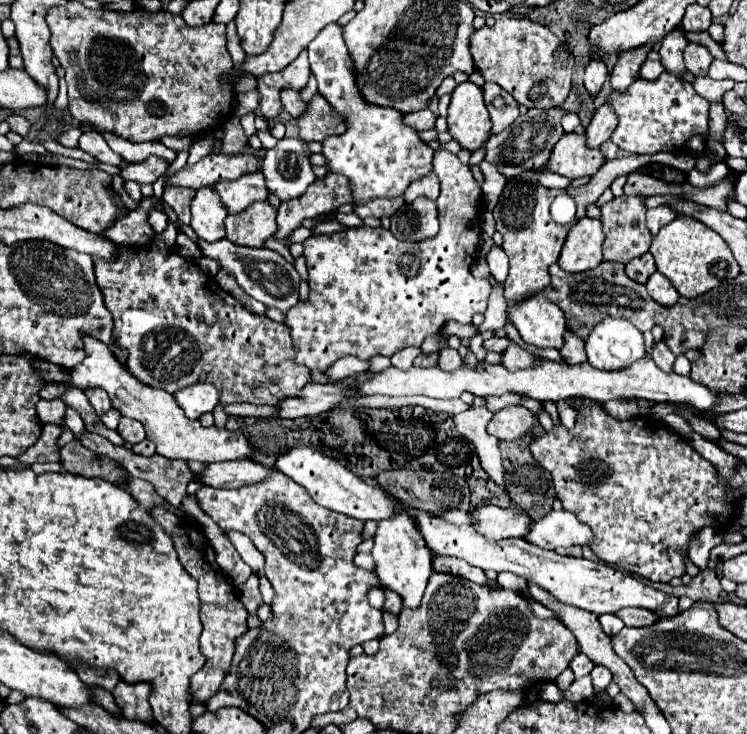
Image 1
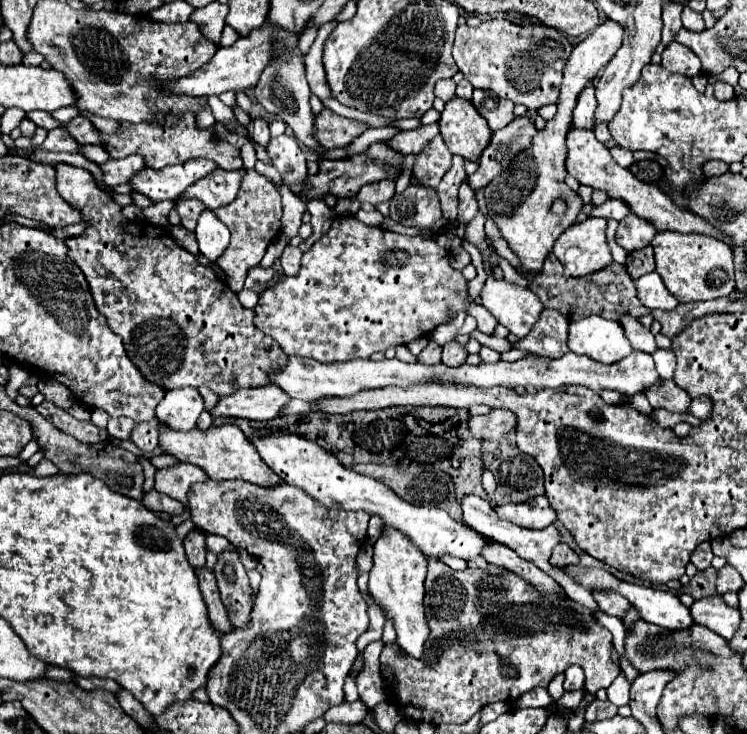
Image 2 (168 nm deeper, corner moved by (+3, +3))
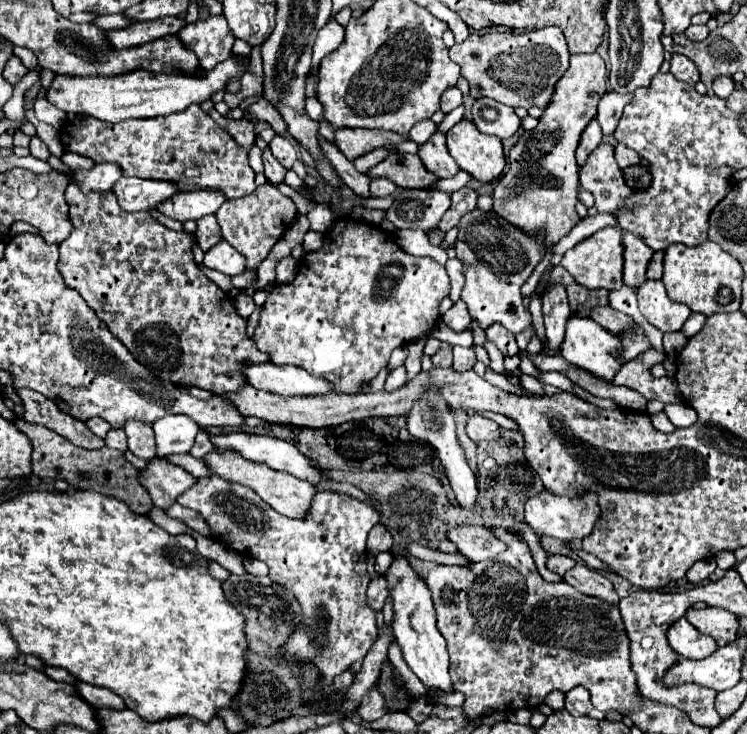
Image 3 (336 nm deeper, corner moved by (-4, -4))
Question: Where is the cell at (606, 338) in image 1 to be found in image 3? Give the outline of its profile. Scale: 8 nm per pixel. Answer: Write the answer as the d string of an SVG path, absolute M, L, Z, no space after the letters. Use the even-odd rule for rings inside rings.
M573 316L569 322L567 322L567 332L565 332L565 340L561 344L561 356L575 364L575 366L581 366L585 370L589 370L591 374L611 382L613 376L619 372L619 368L623 366L623 344L621 340L607 332L603 326L595 324L595 320L591 318L579 318L579 316ZM615 352L619 352L619 356L615 356Z

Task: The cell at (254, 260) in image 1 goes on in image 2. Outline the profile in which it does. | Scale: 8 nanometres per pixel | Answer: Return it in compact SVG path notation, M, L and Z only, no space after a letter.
M256 267L252 269L252 273L248 273L246 277L246 289L252 289L256 293L262 293L266 289L266 283L274 277L274 271L272 269L262 269L262 267Z

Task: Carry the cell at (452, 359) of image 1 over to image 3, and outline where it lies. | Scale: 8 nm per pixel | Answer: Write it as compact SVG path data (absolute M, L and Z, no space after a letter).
M453 346L453 370L457 372L465 372L471 370L475 366L475 352L473 348L461 348L461 346Z

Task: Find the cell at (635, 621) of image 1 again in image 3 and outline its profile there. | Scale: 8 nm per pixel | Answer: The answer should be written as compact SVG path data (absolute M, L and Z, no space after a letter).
M577 564L563 576L563 580L567 584L571 584L573 588L577 588L579 592L583 592L587 596L595 596L607 604L619 604L619 600L621 600L613 588L613 582L609 578L605 578L601 572L591 570L587 566Z

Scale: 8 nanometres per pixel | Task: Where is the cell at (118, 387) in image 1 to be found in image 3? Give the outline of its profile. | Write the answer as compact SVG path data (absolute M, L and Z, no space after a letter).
M211 450L205 456L205 464L211 470L211 474L221 476L223 480L237 482L237 484L253 488L271 508L275 508L279 514L289 516L289 518L293 518L293 516L303 518L307 514L307 508L309 508L311 498L315 494L315 488L309 482L299 480L299 478L295 478L291 474L285 474L285 472L271 470L271 468L267 468L267 464L255 464L251 460L243 460L243 456L239 456L237 452L223 452L221 454L217 450Z

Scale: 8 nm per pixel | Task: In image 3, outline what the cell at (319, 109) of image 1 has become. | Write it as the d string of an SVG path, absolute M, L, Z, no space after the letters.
M337 128L335 146L349 158L355 160L379 146L391 146L403 142L405 136L387 130L367 130L367 128Z

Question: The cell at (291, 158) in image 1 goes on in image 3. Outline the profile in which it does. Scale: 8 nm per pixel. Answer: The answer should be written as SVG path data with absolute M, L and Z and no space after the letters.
M275 136L275 138L269 142L269 146L271 146L273 156L275 156L287 170L291 170L293 164L297 162L297 148L295 148L295 144L293 144L289 138L285 138L285 136Z

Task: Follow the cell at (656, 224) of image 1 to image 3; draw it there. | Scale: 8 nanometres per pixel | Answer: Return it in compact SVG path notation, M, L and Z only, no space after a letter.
M623 232L623 258L625 258L625 274L623 274L623 282L627 286L641 286L647 278L645 278L645 270L647 264L653 256L653 250L647 248L647 244L643 244L641 236L635 236L633 232Z

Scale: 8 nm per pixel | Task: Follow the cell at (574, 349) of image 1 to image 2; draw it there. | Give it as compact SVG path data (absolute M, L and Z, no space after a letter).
M546 307L540 313L540 319L536 321L528 337L514 343L514 347L542 355L542 357L558 359L564 353L568 353L566 329L568 329L568 319L560 311Z

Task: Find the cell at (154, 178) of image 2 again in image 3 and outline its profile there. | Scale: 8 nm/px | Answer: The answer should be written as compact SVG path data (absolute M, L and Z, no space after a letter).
M121 178L113 192L119 200L119 206L127 212L139 212L155 208L163 200L179 194L179 186L165 180L141 180L141 178Z

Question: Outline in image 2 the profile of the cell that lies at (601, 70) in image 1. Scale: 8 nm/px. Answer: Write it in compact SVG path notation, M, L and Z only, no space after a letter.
M588 85L588 89L584 89L584 93L580 93L580 101L578 101L576 109L574 109L572 127L574 129L594 129L594 125L596 125L594 111L596 111L594 85Z

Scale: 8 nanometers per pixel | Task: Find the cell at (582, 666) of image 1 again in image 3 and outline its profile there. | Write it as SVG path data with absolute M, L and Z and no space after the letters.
M575 686L573 690L567 692L565 708L567 708L573 716L587 716L587 714L593 710L589 692L587 692L583 686Z

